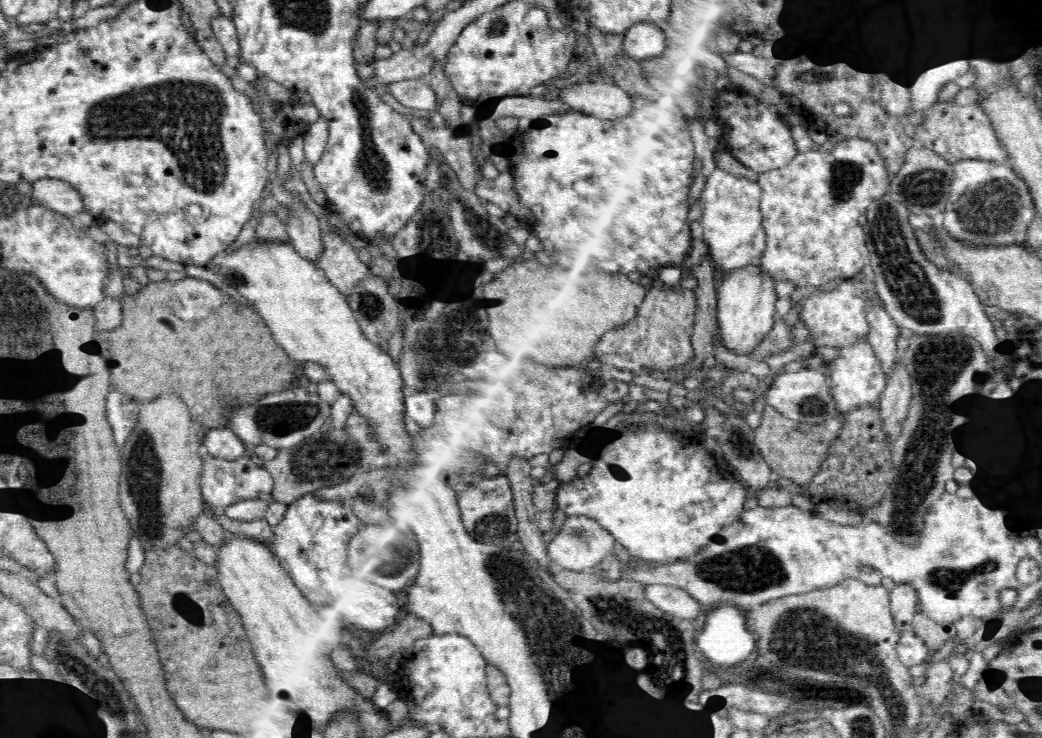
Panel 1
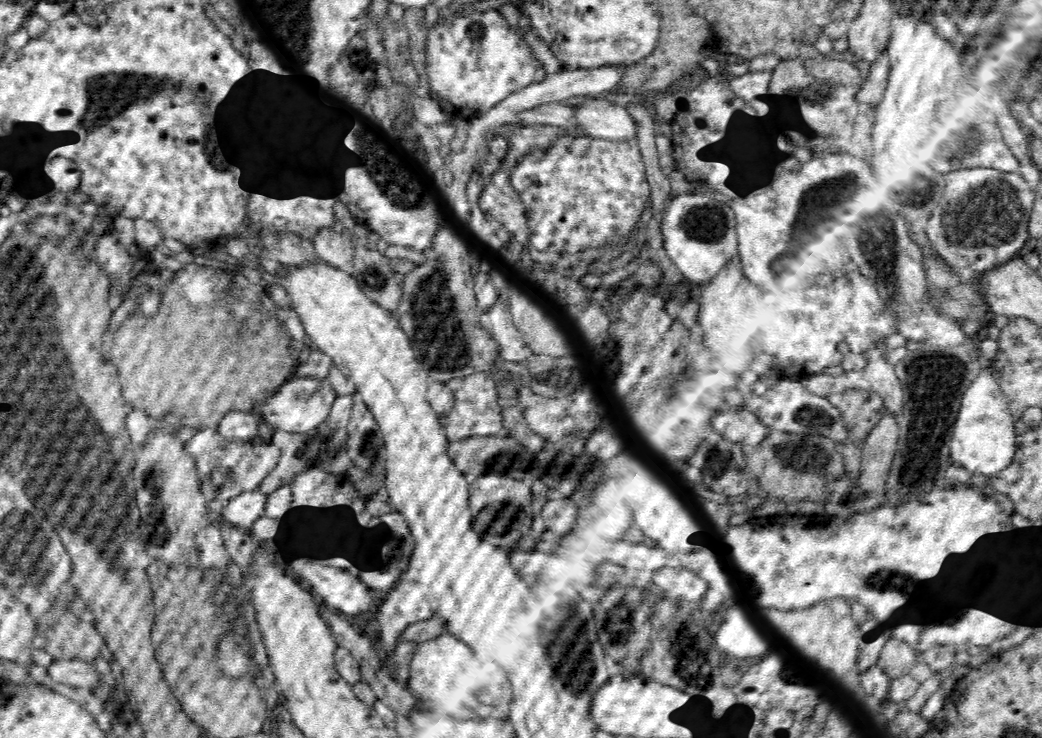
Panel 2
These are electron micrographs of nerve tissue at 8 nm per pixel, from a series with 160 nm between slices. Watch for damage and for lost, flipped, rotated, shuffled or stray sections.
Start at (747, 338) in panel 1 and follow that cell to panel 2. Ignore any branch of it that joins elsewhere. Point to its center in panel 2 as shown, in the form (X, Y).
(731, 310)

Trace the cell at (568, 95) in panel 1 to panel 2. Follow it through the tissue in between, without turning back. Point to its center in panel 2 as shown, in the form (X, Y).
(607, 121)

